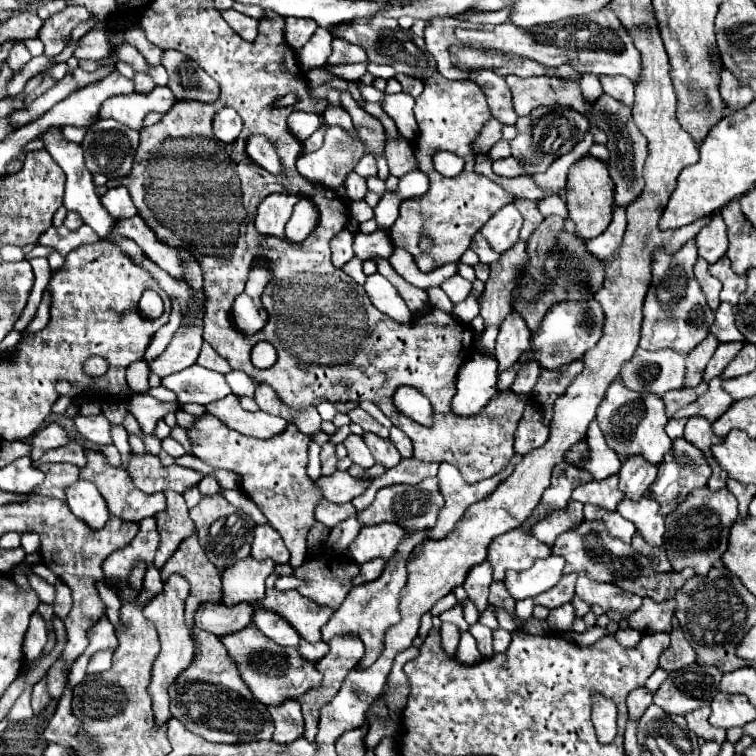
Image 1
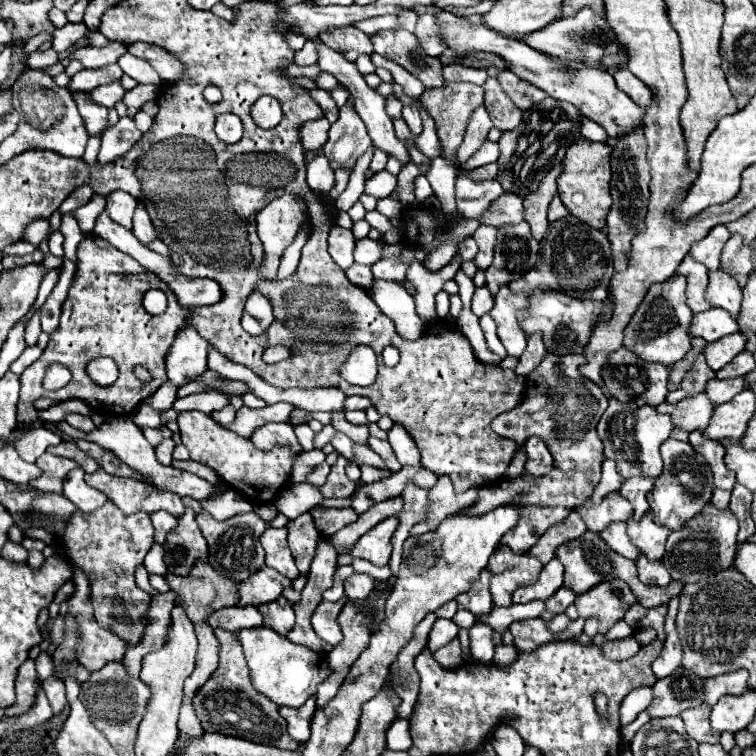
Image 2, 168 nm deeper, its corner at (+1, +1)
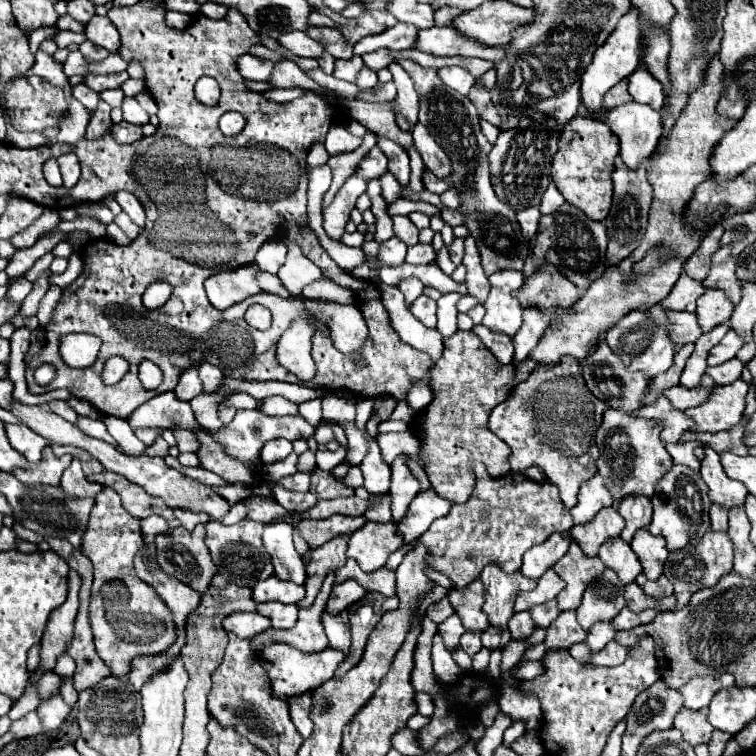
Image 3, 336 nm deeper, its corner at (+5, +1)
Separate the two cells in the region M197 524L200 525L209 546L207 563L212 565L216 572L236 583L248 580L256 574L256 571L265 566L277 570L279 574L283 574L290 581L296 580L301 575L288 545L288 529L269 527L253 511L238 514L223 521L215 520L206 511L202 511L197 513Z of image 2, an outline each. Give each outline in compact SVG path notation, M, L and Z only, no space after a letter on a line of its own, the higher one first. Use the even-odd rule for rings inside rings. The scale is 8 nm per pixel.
M202 511L197 513L197 524L200 525L202 534L209 546L207 563L212 565L216 572L236 583L240 583L251 578L256 574L256 571L265 568L265 550L263 550L259 538L266 531L268 525L255 512L245 512L218 521L208 515L206 511Z
M266 527L259 540L265 550L265 566L277 570L285 578L293 581L301 574L295 564L295 558L288 545L288 529L285 527Z

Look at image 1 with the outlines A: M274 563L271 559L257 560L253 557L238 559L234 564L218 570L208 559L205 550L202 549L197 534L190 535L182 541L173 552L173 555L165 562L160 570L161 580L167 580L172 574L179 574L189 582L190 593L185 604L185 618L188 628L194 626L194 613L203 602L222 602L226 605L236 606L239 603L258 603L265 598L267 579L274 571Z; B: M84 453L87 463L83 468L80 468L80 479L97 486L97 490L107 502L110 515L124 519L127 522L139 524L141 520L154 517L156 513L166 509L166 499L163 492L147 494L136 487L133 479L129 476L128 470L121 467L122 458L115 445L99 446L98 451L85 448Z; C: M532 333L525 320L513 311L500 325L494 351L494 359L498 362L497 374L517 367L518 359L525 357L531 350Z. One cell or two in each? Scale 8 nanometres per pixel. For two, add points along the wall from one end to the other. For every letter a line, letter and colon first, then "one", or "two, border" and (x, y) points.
A: two, border (220, 570), (220, 586), (222, 601)
B: two, border (98, 451), (105, 457), (107, 462), (120, 467)
C: one

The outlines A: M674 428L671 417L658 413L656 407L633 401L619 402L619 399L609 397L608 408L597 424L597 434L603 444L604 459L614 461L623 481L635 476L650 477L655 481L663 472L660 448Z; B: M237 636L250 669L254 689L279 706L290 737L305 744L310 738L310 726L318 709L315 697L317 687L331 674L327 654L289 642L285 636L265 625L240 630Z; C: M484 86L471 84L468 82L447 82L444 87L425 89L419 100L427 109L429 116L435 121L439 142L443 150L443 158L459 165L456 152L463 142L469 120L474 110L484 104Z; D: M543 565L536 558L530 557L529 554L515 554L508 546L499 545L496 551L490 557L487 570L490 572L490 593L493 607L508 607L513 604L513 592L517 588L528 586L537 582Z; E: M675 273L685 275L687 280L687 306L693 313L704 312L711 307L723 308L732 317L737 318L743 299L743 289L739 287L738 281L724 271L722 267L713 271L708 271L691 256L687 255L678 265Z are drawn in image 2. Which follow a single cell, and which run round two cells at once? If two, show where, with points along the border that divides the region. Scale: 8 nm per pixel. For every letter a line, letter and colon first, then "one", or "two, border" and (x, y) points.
A: one
B: two, border (314, 696), (312, 695), (298, 707), (289, 705), (279, 707)
C: one
D: one
E: two, border (709, 271), (704, 298), (710, 307)

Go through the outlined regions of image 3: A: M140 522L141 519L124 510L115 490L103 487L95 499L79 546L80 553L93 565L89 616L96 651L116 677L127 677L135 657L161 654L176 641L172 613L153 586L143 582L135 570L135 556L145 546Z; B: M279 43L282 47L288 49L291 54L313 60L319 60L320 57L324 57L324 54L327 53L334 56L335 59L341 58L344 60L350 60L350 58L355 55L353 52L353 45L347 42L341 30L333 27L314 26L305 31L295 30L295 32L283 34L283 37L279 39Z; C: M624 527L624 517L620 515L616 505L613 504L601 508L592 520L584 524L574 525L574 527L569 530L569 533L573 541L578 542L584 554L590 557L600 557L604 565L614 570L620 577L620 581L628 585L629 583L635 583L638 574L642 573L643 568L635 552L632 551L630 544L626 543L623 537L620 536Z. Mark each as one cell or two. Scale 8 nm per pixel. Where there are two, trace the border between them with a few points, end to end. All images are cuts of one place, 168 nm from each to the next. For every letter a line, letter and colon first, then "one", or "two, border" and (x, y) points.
A: one
B: two, border (304, 31), (322, 45), (327, 52)
C: two, border (619, 536), (609, 537), (599, 547), (597, 555)

